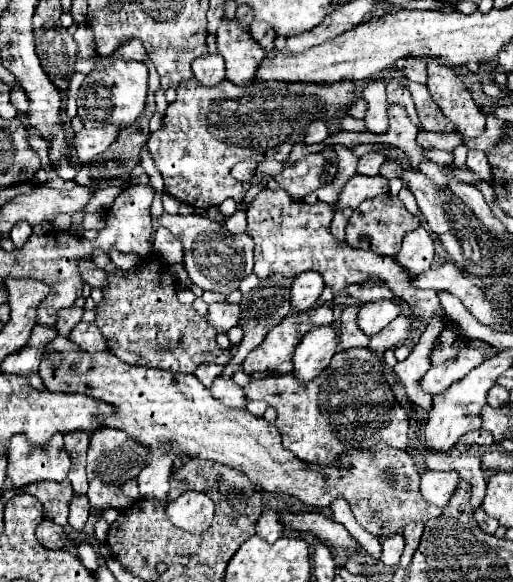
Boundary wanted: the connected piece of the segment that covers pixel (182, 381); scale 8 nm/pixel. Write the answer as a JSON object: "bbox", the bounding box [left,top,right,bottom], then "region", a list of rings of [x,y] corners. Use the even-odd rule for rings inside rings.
{"bbox":[39,336,435,537],"region":[[[61,336],[51,340],[49,346],[45,346],[39,374],[49,392],[89,394],[101,402],[109,402],[111,406],[117,406],[117,414],[111,414],[109,418],[105,418],[105,426],[125,430],[153,450],[149,464],[137,478],[141,498],[163,500],[169,490],[169,476],[171,476],[169,468],[173,466],[173,458],[179,454],[187,454],[191,458],[215,460],[215,462],[227,464],[235,470],[245,472],[249,476],[249,480],[253,484],[261,484],[265,492],[289,494],[313,508],[329,508],[337,498],[345,498],[349,502],[351,512],[355,514],[357,522],[377,537],[382,534],[386,534],[388,537],[393,536],[393,534],[401,532],[401,528],[409,522],[427,522],[429,518],[435,518],[435,506],[425,502],[425,498],[419,494],[419,470],[417,470],[411,454],[407,454],[405,450],[397,450],[393,446],[375,446],[373,450],[349,450],[349,454],[341,454],[343,462],[337,466],[303,464],[293,452],[283,450],[281,434],[277,434],[275,424],[269,424],[263,418],[249,414],[245,408],[235,410],[235,408],[225,406],[223,402],[217,402],[211,396],[211,392],[197,380],[195,374],[177,374],[177,372],[167,372],[167,370],[157,370],[157,368],[129,366],[111,352],[89,354],[89,352],[81,350],[77,344],[69,342],[67,338],[61,338]],[[385,474],[391,474],[395,478],[393,488],[389,486],[389,482],[385,482]]]}

